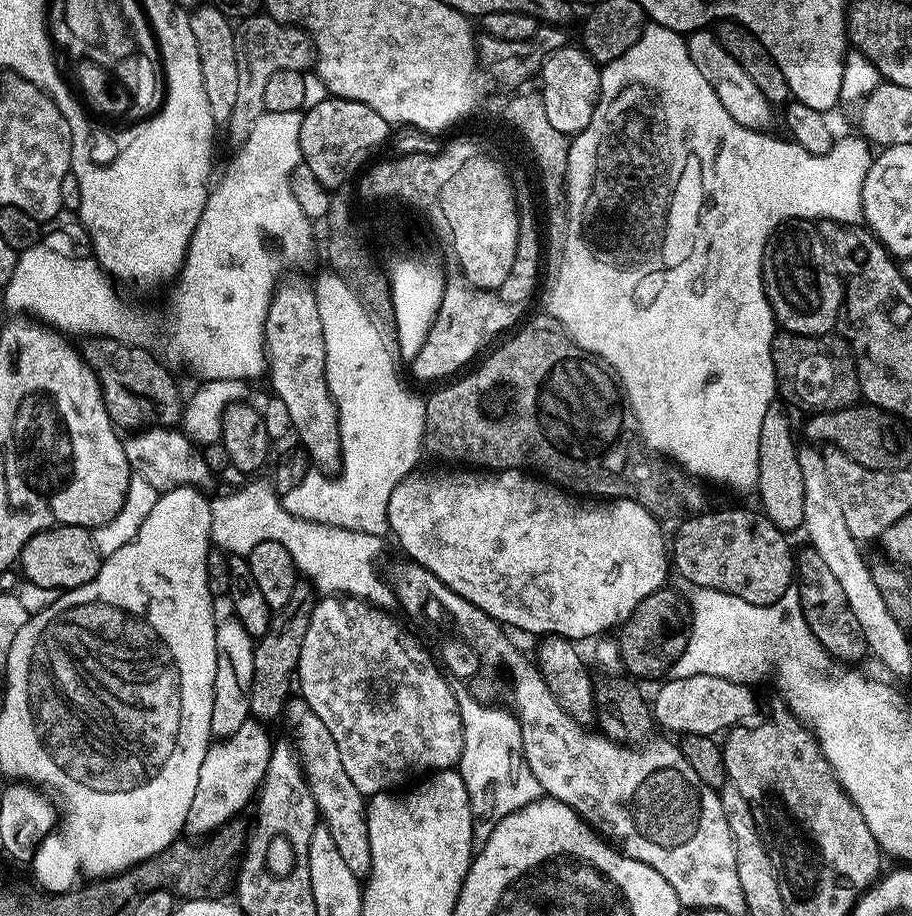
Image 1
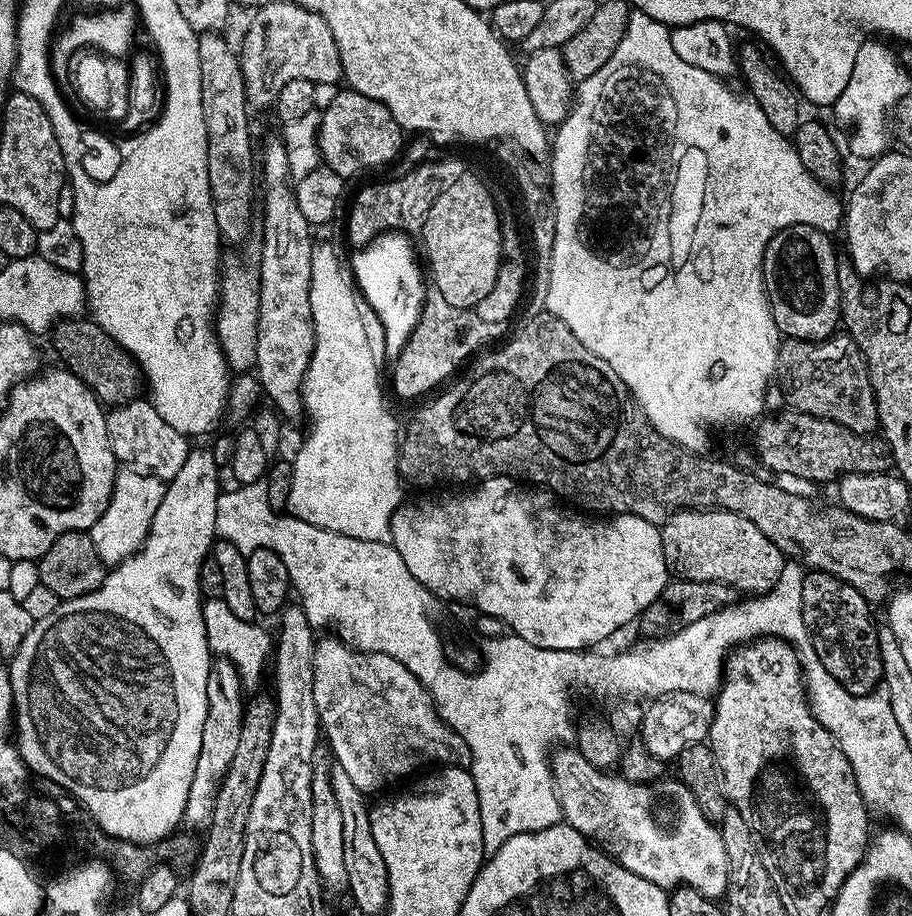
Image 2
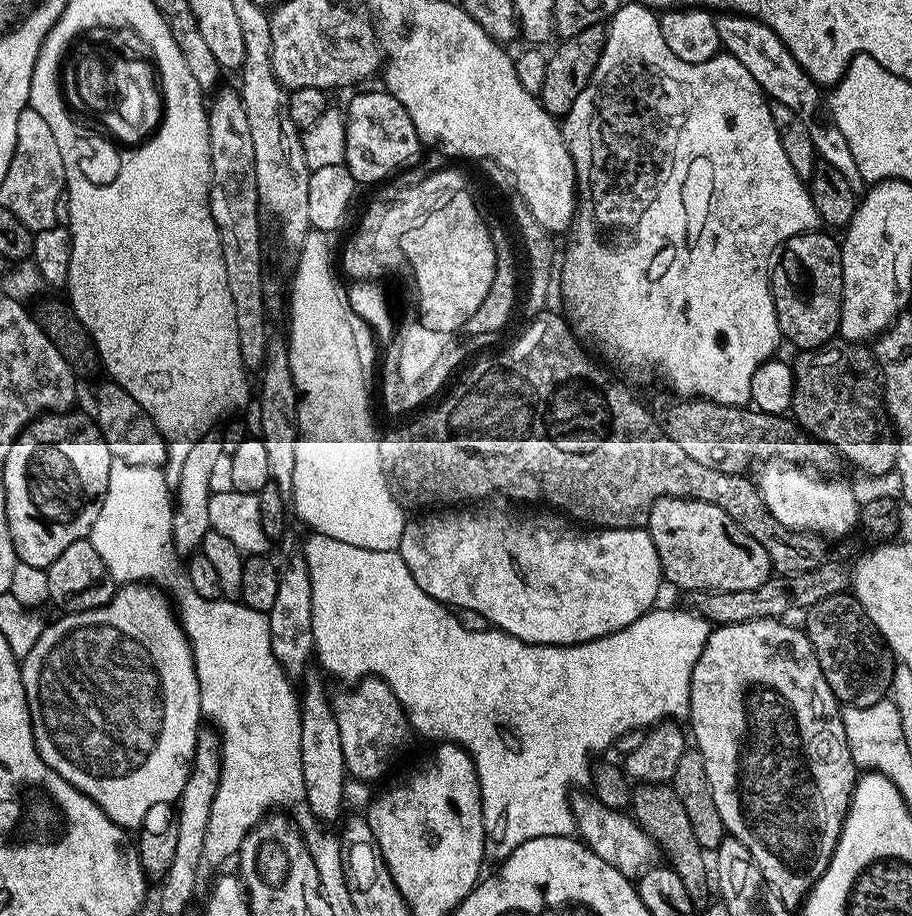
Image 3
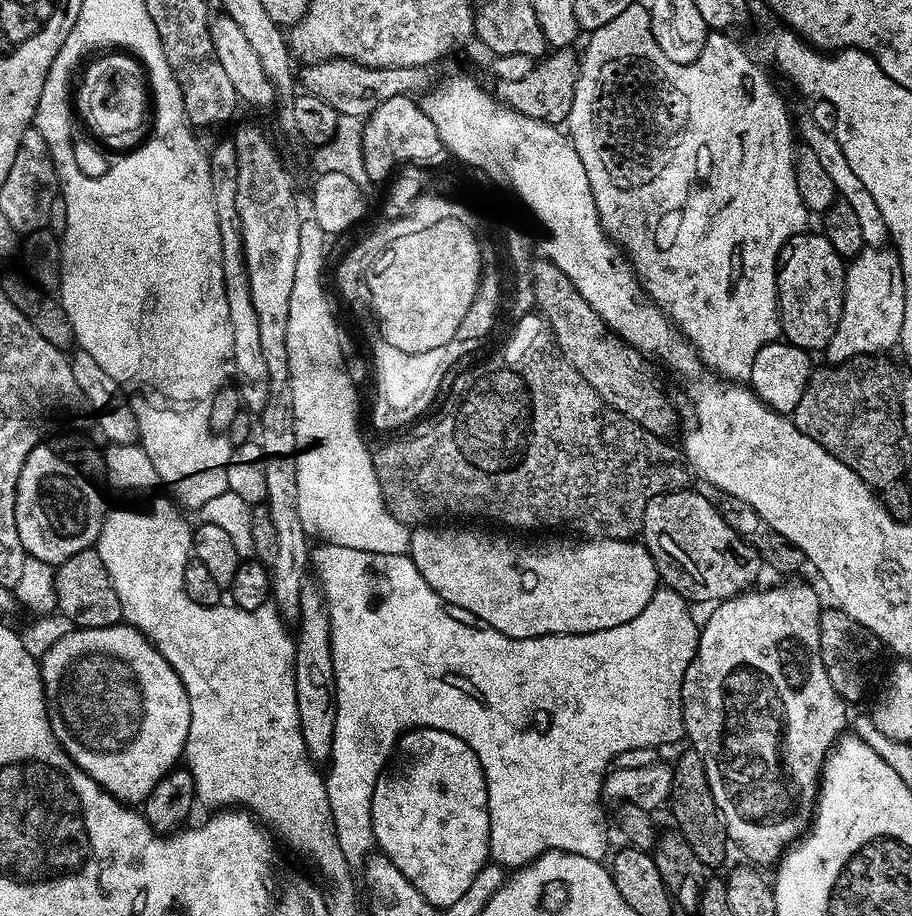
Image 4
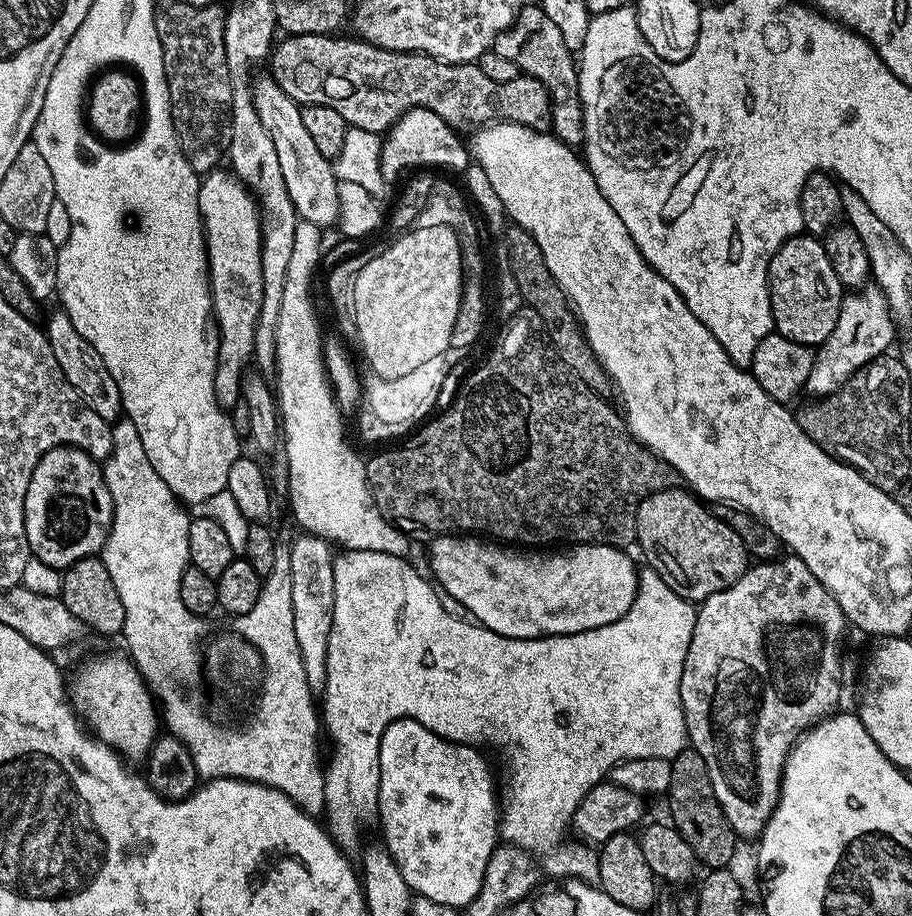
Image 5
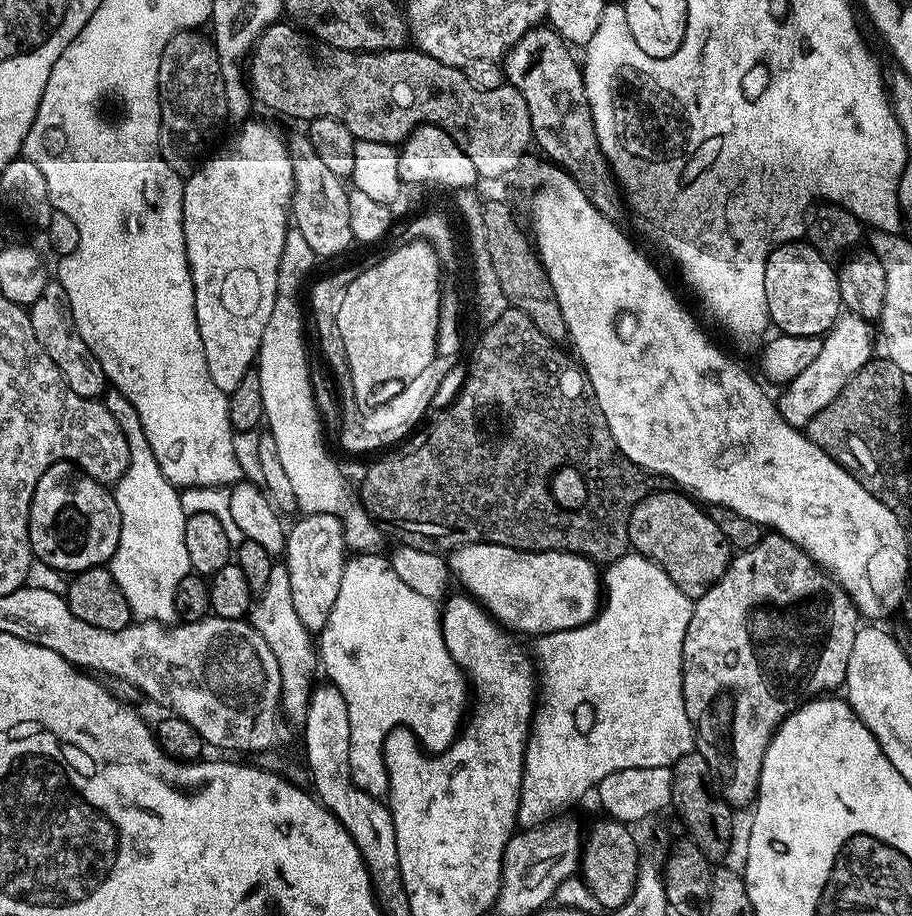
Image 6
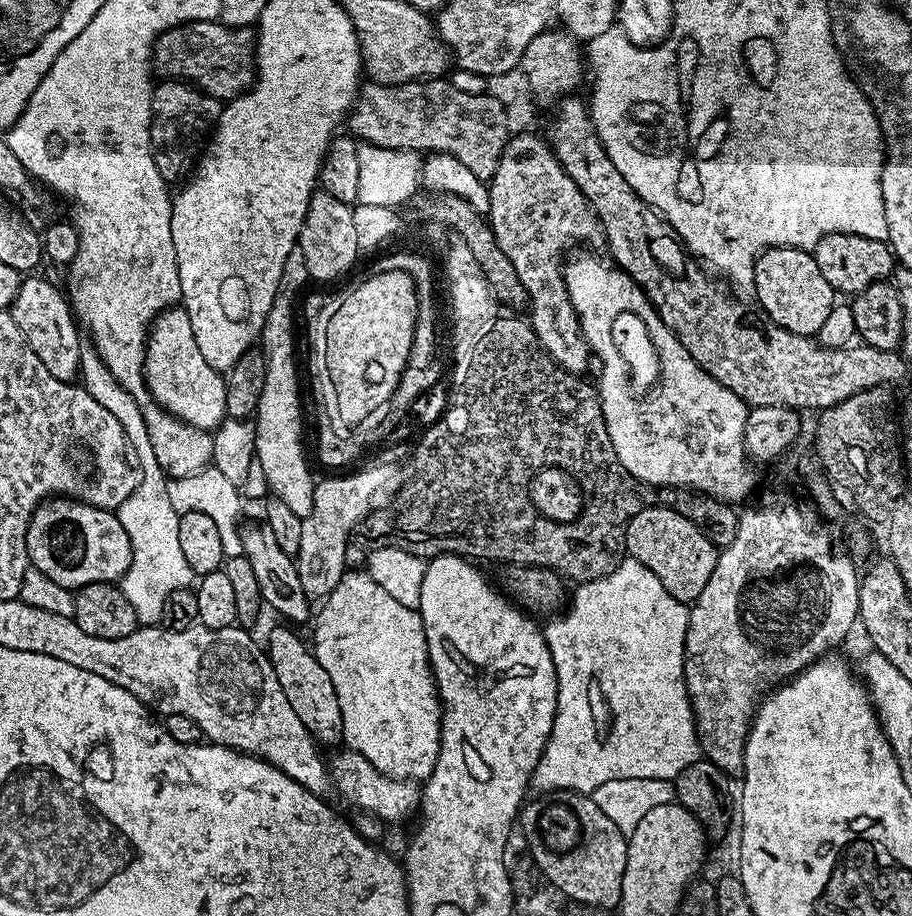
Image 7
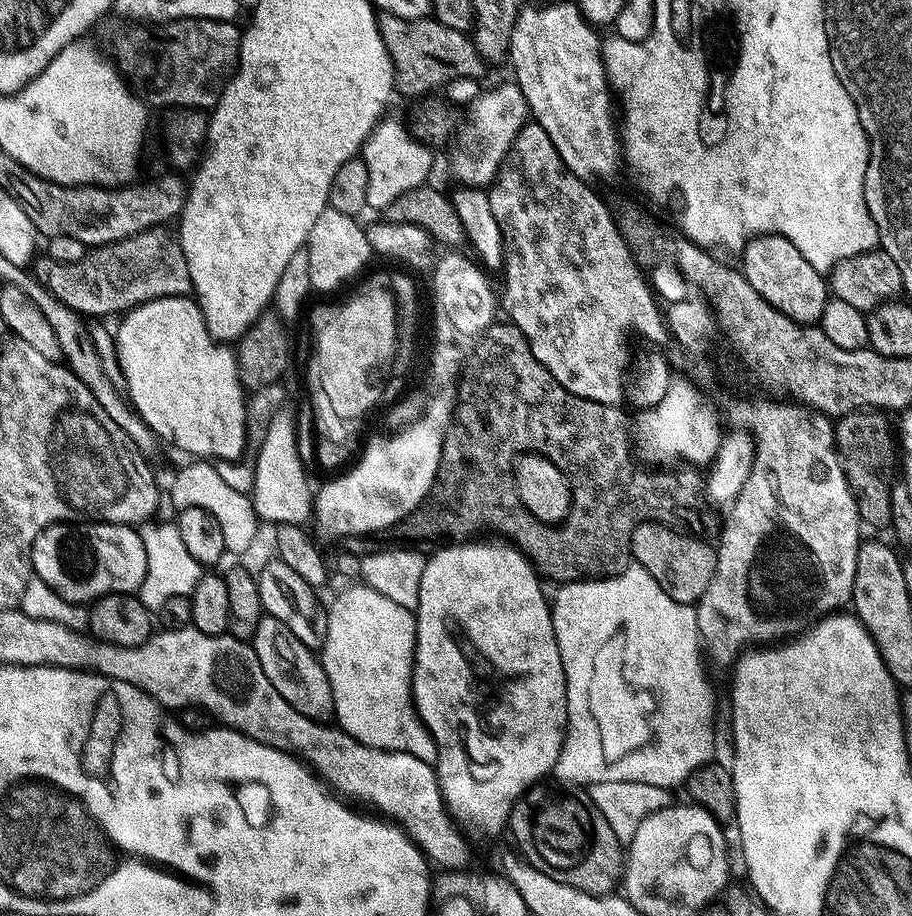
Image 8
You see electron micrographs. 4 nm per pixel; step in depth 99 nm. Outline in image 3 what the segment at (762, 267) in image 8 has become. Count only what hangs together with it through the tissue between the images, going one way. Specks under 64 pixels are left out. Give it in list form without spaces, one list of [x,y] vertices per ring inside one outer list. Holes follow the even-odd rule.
[[[827,231],[797,232],[779,249],[770,268],[772,297],[776,307],[776,317],[780,335],[788,340],[796,350],[815,350],[823,348],[839,333],[840,303],[843,302],[842,258],[840,244]]]

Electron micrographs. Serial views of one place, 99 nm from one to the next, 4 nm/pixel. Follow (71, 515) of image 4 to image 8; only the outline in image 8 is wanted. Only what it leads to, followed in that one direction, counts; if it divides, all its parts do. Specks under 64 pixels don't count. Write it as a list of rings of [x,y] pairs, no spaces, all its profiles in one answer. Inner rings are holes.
[[[65,522],[43,528],[32,543],[32,570],[62,598],[87,605],[112,592],[135,593],[146,578],[146,546],[131,524]]]

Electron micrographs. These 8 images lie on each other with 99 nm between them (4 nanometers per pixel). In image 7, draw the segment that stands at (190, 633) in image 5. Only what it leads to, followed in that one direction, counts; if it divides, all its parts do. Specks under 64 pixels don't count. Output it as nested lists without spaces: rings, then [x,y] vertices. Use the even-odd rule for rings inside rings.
[[[84,342],[80,345],[79,375],[82,377],[82,387],[90,394],[90,398],[94,398],[94,402],[98,402],[98,406],[106,406],[106,410],[110,410],[114,420],[119,422],[125,437],[128,439],[131,451],[138,461],[138,467],[141,471],[138,486],[134,490],[134,494],[130,494],[130,498],[126,498],[126,502],[122,502],[118,509],[122,530],[126,530],[132,543],[132,561],[124,577],[119,580],[118,587],[124,591],[126,598],[130,598],[130,606],[134,606],[137,621],[144,626],[156,626],[160,624],[162,606],[166,606],[166,598],[170,598],[170,594],[174,590],[183,588],[186,584],[186,580],[184,580],[184,576],[186,577],[186,557],[183,556],[182,546],[178,542],[178,522],[181,516],[176,513],[174,506],[170,503],[169,477],[165,476],[164,471],[158,466],[158,458],[154,458],[154,450],[150,446],[146,422],[142,418],[142,410],[138,406],[138,402],[116,381],[114,374],[110,374],[110,370],[102,362],[100,355],[96,353],[96,347],[90,342]]]

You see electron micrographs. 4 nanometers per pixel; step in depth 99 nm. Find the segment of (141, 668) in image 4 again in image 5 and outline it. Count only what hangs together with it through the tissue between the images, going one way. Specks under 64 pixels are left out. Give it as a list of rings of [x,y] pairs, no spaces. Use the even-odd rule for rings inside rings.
[[[108,652],[105,656],[86,661],[70,676],[66,691],[77,717],[86,725],[87,731],[94,734],[95,739],[111,746],[125,761],[143,761],[156,741],[156,727],[159,724],[161,727],[162,720],[156,717],[152,692],[144,685],[145,673],[127,655],[124,656]]]

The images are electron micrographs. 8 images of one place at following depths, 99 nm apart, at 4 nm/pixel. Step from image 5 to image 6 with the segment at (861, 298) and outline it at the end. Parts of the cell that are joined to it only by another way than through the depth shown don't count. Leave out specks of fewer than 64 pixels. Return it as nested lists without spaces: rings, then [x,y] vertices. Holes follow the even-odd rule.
[[[848,312],[841,313],[831,330],[825,333],[822,350],[816,354],[816,359],[785,385],[781,396],[777,397],[777,408],[783,420],[794,428],[807,427],[809,419],[828,406],[850,378],[873,359],[874,338],[876,339],[876,332],[869,321],[858,319]]]

